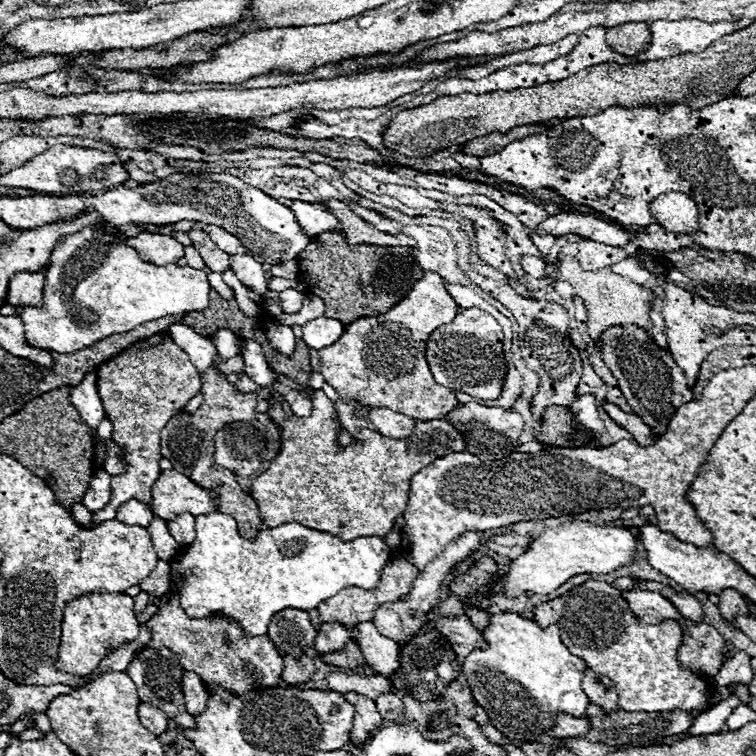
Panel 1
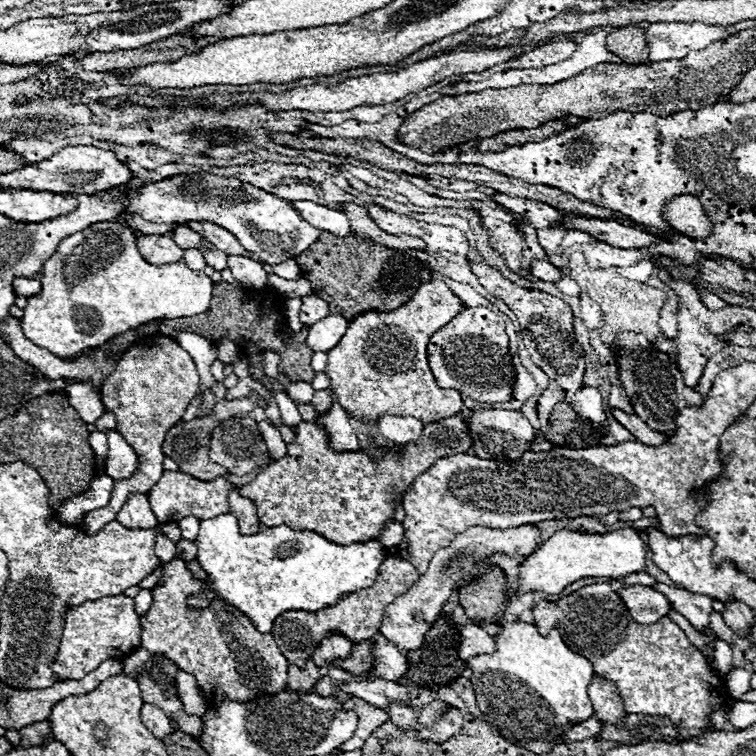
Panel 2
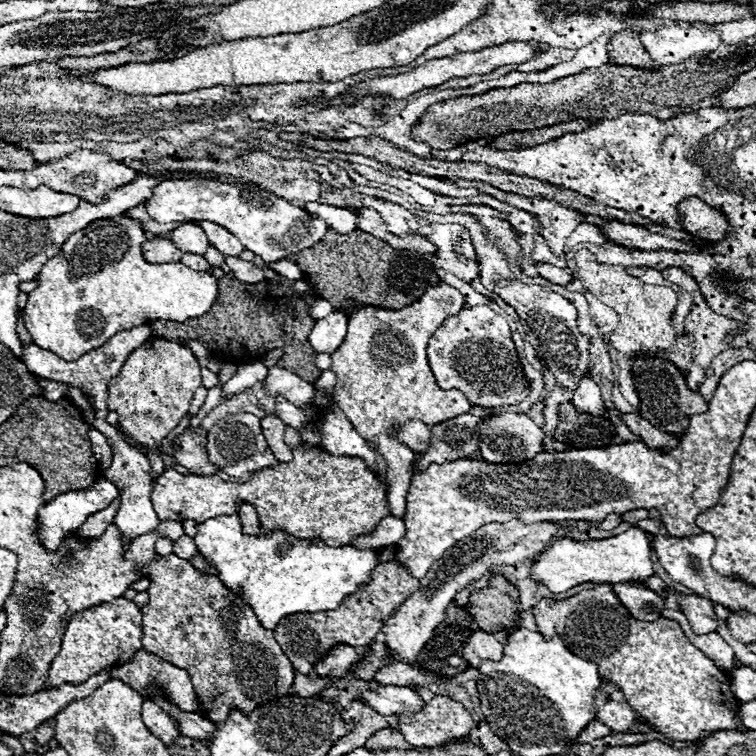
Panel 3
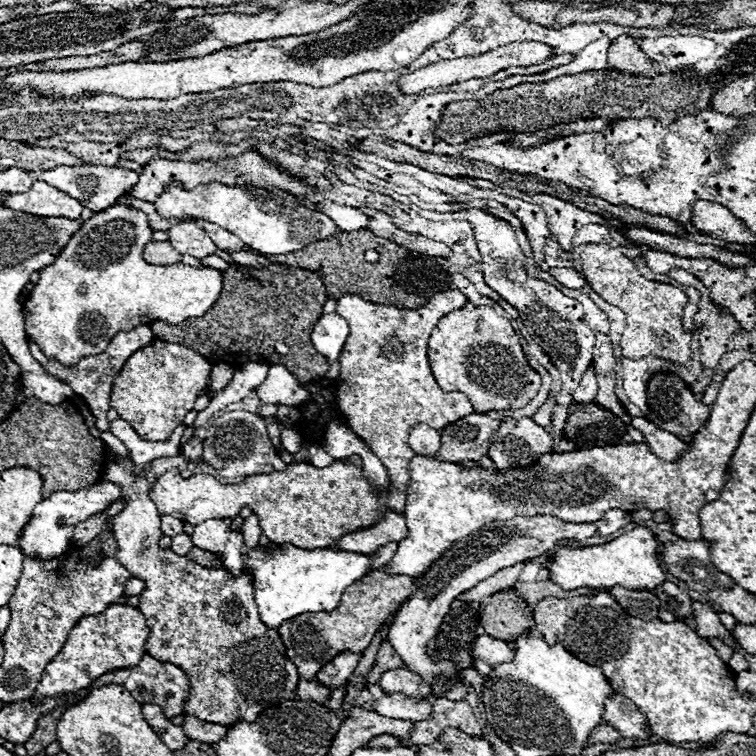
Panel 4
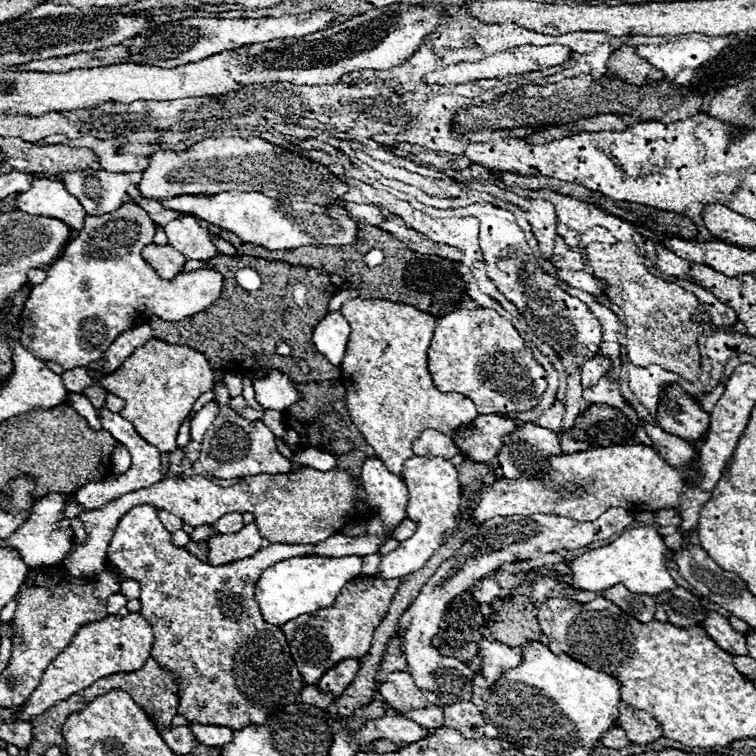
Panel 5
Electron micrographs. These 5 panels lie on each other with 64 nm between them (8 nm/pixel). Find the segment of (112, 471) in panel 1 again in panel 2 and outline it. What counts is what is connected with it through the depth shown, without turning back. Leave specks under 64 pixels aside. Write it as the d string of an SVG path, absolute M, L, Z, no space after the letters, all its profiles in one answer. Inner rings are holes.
M116 430L106 432L108 436L108 456L106 456L106 474L112 476L114 480L132 476L132 472L136 470L138 458L132 450L132 446L118 436Z

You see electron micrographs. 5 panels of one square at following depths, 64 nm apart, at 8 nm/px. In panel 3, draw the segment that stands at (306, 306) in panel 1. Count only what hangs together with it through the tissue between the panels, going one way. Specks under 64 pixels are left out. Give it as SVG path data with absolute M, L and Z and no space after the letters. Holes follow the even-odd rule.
M316 298L312 304L310 304L310 316L312 318L316 318L316 320L322 320L324 316L328 316L328 314L332 314L334 312L334 308L332 308L332 304L330 302L326 302L324 298Z

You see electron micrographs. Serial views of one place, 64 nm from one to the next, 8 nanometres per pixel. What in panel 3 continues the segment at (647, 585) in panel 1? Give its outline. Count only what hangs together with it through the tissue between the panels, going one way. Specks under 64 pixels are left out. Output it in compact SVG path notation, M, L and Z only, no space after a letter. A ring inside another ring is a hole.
M678 590L672 592L676 594L680 610L690 620L690 626L696 634L710 634L716 630L714 602L710 598L704 598L700 594L682 594Z

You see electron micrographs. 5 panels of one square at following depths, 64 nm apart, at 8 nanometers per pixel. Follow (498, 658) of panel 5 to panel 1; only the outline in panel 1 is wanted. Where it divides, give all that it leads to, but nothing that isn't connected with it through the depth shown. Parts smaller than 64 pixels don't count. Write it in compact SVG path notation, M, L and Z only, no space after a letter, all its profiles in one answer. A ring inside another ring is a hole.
M466 614L452 616L452 618L436 618L436 620L430 620L428 626L436 630L438 636L450 642L452 650L460 660L464 660L468 652L472 652L476 646L484 644L480 630L468 622Z

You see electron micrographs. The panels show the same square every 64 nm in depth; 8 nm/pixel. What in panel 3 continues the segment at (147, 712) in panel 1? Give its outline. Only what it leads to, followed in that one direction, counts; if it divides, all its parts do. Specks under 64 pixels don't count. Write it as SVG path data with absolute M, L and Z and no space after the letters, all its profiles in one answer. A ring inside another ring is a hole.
M150 700L142 704L142 722L158 740L164 740L164 744L172 744L172 740L178 736L178 728L174 720Z

